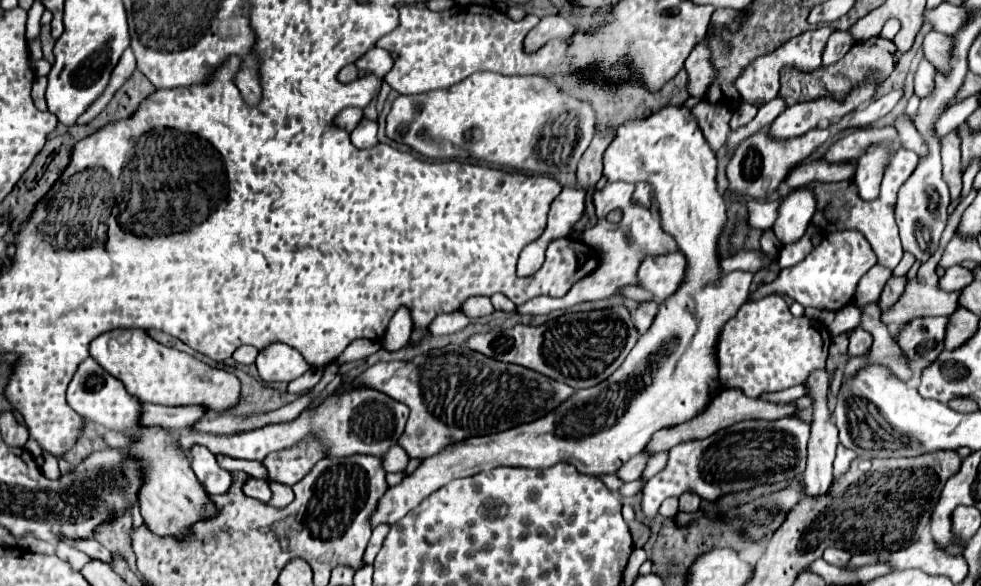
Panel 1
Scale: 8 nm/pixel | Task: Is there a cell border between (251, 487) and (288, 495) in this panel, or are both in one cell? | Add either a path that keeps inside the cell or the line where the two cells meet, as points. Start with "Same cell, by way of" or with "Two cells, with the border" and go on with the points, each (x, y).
Two cells, with the border (268, 503), (272, 499), (272, 491), (269, 487), (269, 483)

